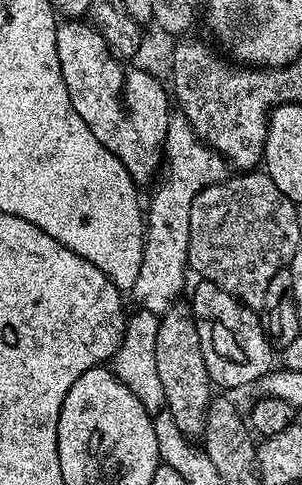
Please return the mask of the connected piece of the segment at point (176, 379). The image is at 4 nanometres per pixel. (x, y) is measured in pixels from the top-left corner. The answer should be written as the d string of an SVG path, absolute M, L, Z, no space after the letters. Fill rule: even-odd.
M172 307L162 314L157 327L157 375L161 375L161 387L165 387L166 412L177 419L183 434L192 439L203 436L207 406L213 400L213 382L205 367L205 355L201 351L201 335L197 335L195 319L186 308Z

